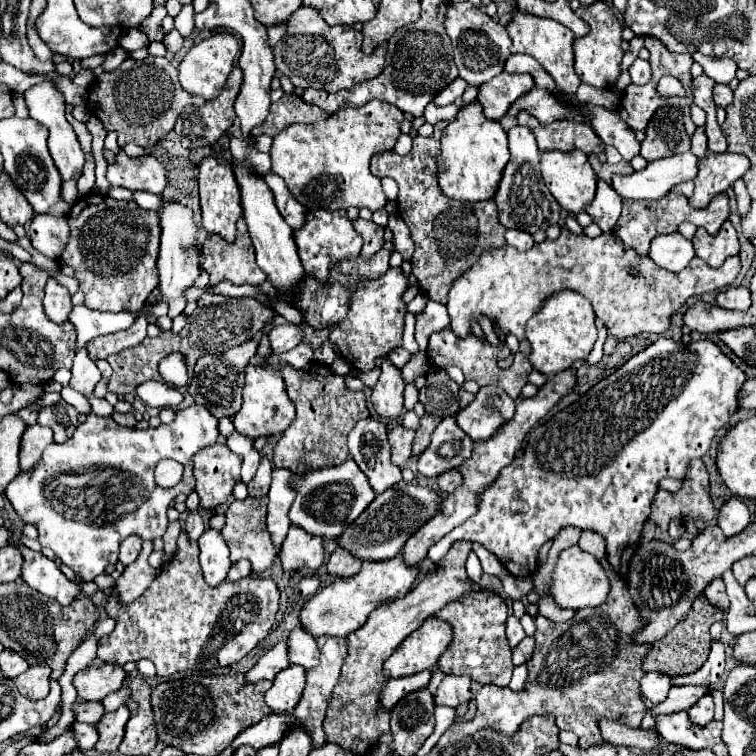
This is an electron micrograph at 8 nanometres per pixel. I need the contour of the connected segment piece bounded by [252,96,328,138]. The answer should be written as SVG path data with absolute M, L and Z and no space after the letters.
M282 96L278 102L270 104L270 112L266 116L266 120L252 130L252 136L260 136L260 134L268 134L268 136L276 136L278 132L282 132L286 126L294 124L294 122L302 122L302 124L314 124L318 120L326 120L328 114L324 110L320 110L314 104L306 104L302 102L298 96Z

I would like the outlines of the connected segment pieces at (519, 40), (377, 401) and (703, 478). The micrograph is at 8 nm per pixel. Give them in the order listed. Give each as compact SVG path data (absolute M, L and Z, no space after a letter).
M516 12L514 14L514 20L506 26L510 38L512 38L512 54L518 54L518 52L524 52L524 54L530 54L532 58L536 58L544 70L554 78L558 90L566 96L574 96L578 86L580 86L580 78L578 74L574 72L574 48L572 48L572 42L574 42L574 34L564 28L562 24L550 20L550 18L538 18L534 14L524 14L524 12Z
M386 358L382 360L380 370L382 374L372 388L372 406L382 418L398 418L404 414L404 380L400 376L400 370Z
M692 460L690 462L690 468L686 470L686 480L682 480L682 490L672 494L672 492L658 492L656 498L654 498L654 504L652 504L652 514L650 514L650 520L662 528L662 530L668 530L668 524L672 518L682 518L682 516L688 516L692 520L714 520L716 518L716 508L710 500L710 494L708 494L708 471L704 468L704 462L702 460Z

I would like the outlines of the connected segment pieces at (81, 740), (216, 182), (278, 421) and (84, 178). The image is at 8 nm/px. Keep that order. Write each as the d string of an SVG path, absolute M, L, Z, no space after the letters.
M72 722L70 730L74 732L74 738L76 738L80 750L90 750L90 748L94 748L94 744L96 744L96 740L98 740L96 726L92 726L92 724L82 724L82 722Z
M204 156L198 172L200 184L200 206L202 206L202 226L208 234L220 234L226 242L234 242L236 238L236 220L242 214L240 204L240 188L234 176L234 166L226 158Z
M248 364L246 366L246 384L244 384L244 404L232 420L236 432L240 432L248 438L276 436L276 434L282 434L290 426L292 420L294 420L294 404L286 394L280 370L274 366L264 368L258 364Z
M86 156L82 170L82 176L78 180L78 192L84 194L92 193L92 186L95 183L95 162L92 156Z

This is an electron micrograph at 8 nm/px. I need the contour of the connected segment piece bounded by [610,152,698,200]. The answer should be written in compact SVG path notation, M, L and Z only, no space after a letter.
M692 152L650 162L644 170L628 176L612 176L612 188L620 198L660 200L672 186L692 180L698 172L698 158Z

